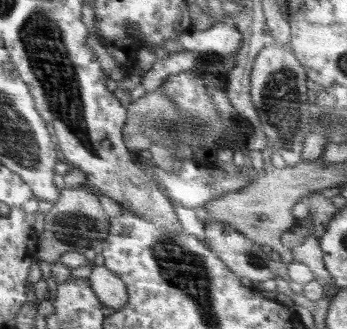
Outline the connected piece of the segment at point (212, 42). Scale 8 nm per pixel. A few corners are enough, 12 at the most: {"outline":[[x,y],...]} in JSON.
{"outline":[[219,20],[208,30],[182,34],[186,50],[230,55],[242,47],[234,24]]}

